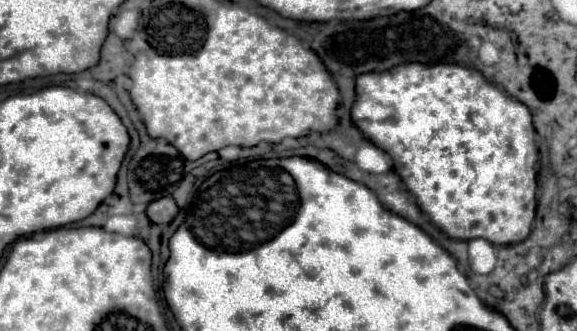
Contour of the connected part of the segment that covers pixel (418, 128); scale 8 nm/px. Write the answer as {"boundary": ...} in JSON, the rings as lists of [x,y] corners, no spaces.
{"boundary":[[[408,62],[404,66],[394,66],[386,72],[366,72],[356,78],[356,100],[352,104],[350,116],[352,116],[352,124],[354,126],[358,124],[358,130],[364,134],[364,138],[370,138],[370,142],[376,148],[386,150],[386,154],[392,158],[394,172],[402,178],[408,192],[416,198],[416,204],[420,206],[420,210],[424,214],[428,214],[430,220],[440,230],[444,230],[450,238],[456,238],[456,240],[486,238],[492,244],[514,244],[514,242],[524,240],[530,234],[532,222],[534,222],[534,210],[536,210],[536,196],[534,196],[536,168],[534,168],[534,164],[538,160],[538,148],[534,144],[536,130],[532,126],[532,114],[522,102],[508,96],[492,82],[488,82],[482,76],[482,72],[460,66],[460,64],[420,64],[420,62]]]}

